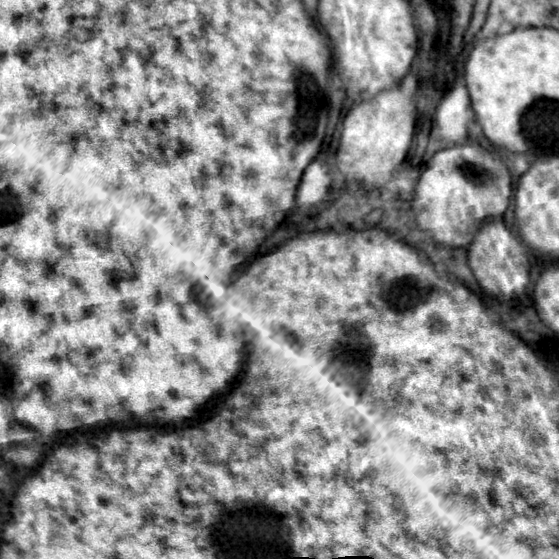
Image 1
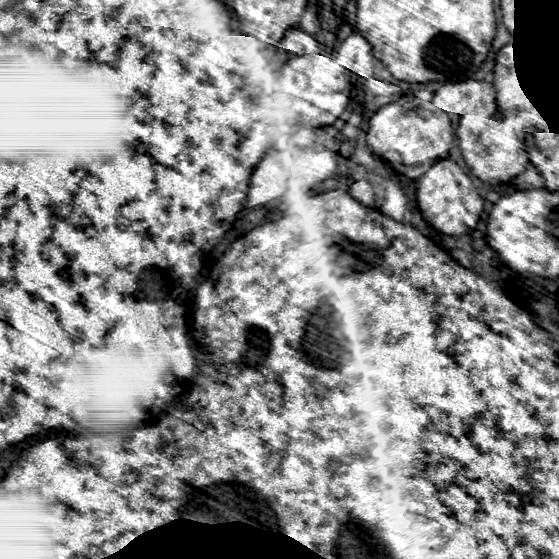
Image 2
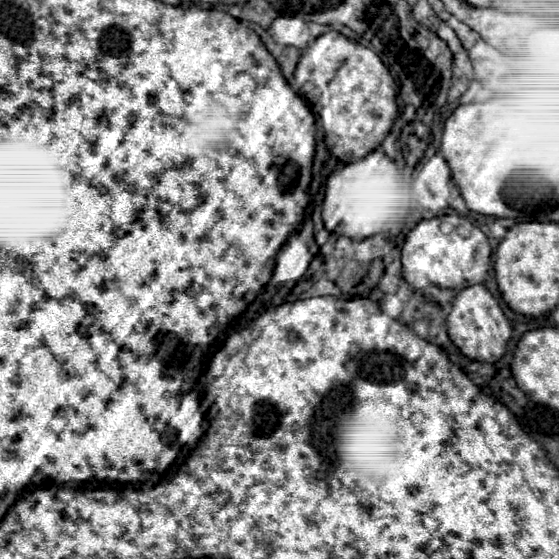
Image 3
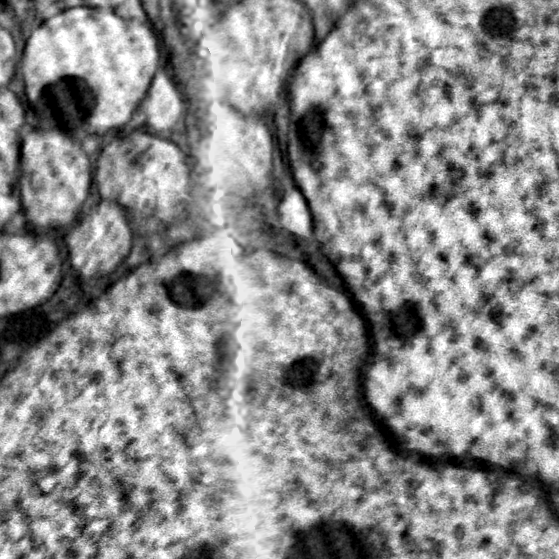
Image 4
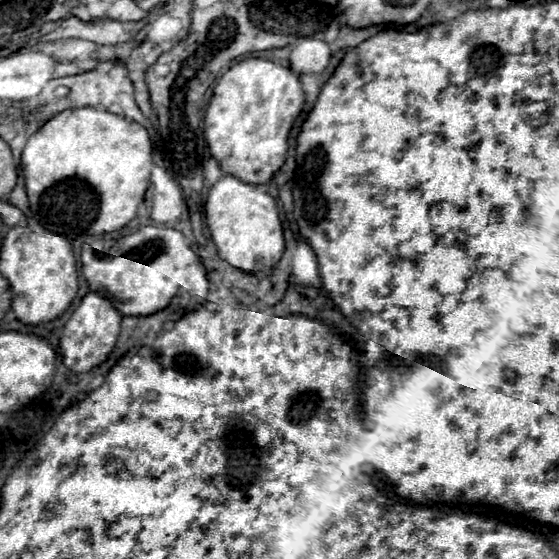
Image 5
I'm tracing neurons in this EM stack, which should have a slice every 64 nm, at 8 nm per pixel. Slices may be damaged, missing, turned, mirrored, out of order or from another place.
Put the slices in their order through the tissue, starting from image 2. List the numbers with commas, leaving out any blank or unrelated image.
2, 3, 4, 1, 5

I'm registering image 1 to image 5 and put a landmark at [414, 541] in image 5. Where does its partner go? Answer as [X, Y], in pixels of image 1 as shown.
[179, 465]

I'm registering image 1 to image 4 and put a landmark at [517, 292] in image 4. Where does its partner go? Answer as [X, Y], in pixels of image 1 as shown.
[100, 247]

